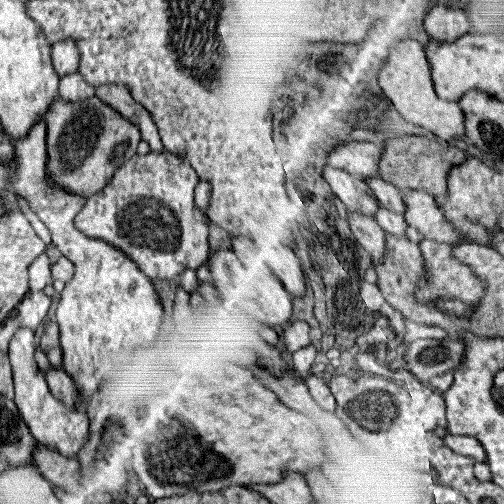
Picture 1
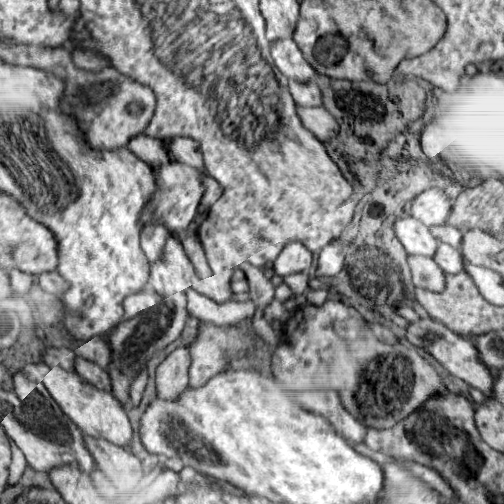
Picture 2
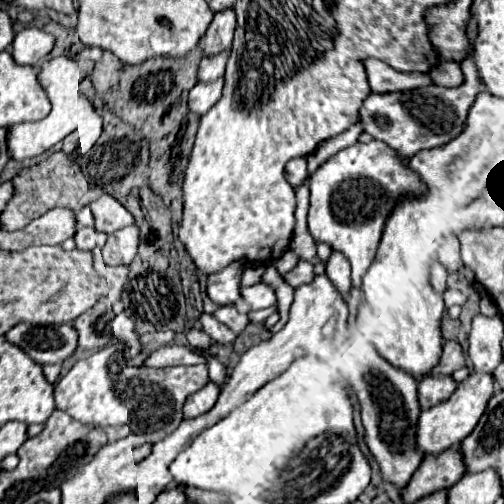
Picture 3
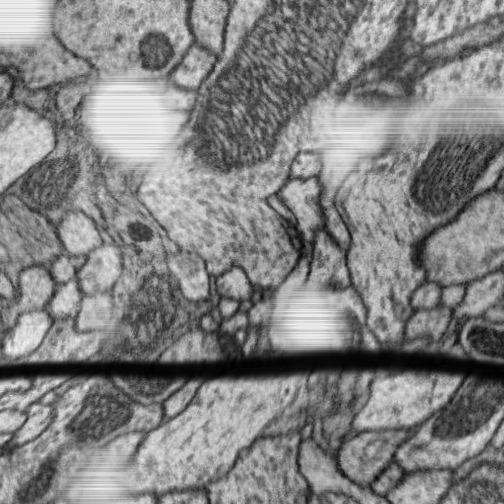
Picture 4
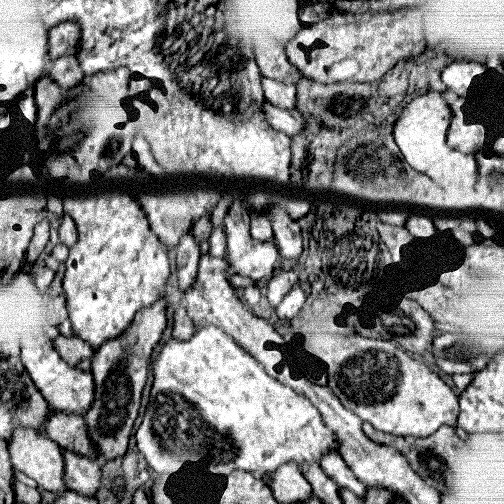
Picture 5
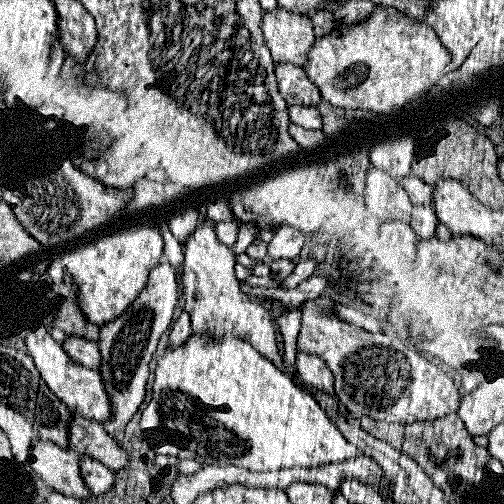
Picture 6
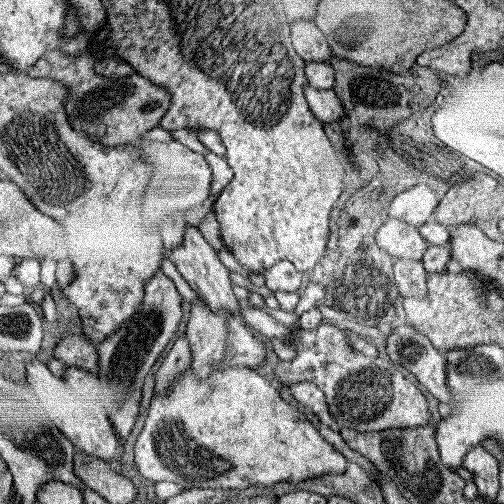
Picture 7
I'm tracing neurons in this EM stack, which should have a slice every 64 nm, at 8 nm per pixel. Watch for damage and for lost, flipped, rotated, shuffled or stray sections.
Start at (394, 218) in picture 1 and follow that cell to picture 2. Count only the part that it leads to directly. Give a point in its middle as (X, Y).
(448, 256)

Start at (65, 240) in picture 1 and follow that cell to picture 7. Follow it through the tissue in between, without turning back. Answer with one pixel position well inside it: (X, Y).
(98, 194)

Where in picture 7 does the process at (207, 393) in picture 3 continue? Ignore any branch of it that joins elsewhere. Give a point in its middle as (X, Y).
(303, 392)

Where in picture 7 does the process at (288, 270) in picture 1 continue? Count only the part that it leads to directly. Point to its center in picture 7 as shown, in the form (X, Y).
(287, 277)

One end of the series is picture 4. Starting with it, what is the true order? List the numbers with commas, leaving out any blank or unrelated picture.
4, 2, 7, 6, 3, 5, 1

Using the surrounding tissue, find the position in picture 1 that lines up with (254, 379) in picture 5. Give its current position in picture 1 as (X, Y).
(263, 405)

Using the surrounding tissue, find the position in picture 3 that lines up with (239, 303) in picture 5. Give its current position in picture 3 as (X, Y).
(283, 331)

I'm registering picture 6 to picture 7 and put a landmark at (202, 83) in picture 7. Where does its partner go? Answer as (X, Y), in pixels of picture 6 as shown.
(181, 119)

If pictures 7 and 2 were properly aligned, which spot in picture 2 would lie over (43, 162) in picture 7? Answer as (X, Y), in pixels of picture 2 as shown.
(32, 165)

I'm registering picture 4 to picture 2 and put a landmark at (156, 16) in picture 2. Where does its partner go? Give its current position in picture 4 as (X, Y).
(336, 38)

